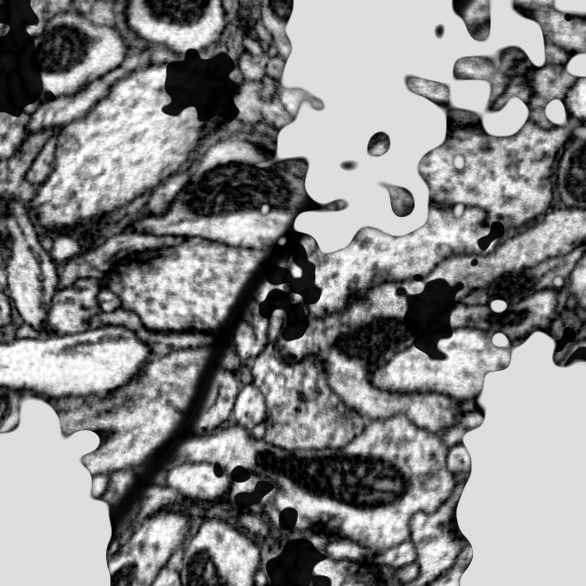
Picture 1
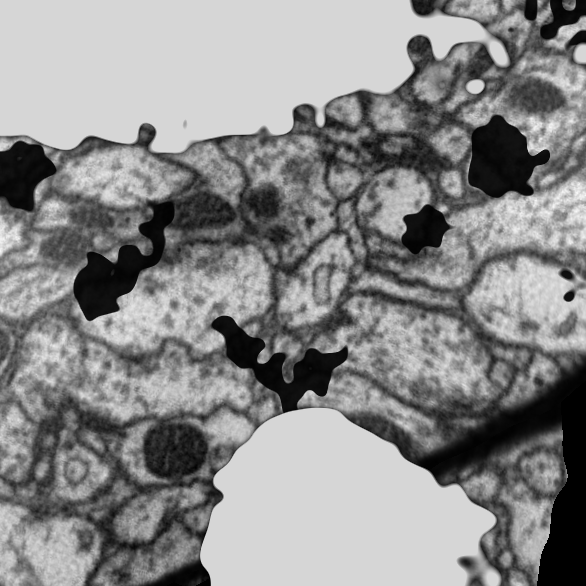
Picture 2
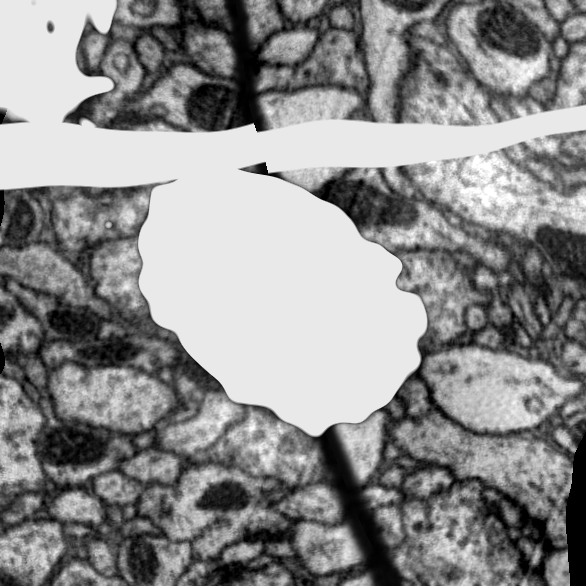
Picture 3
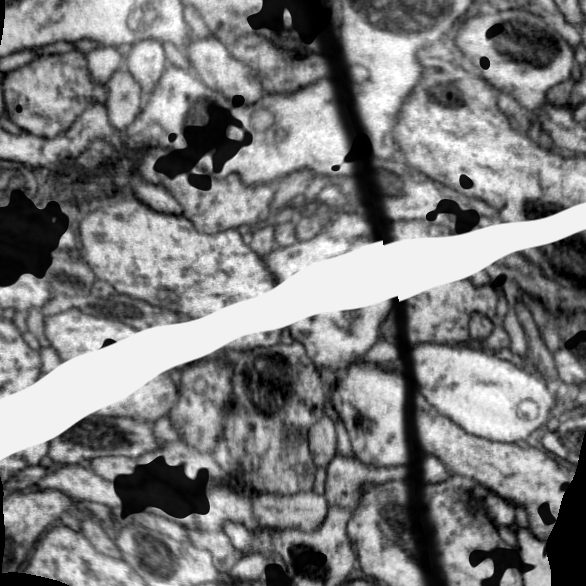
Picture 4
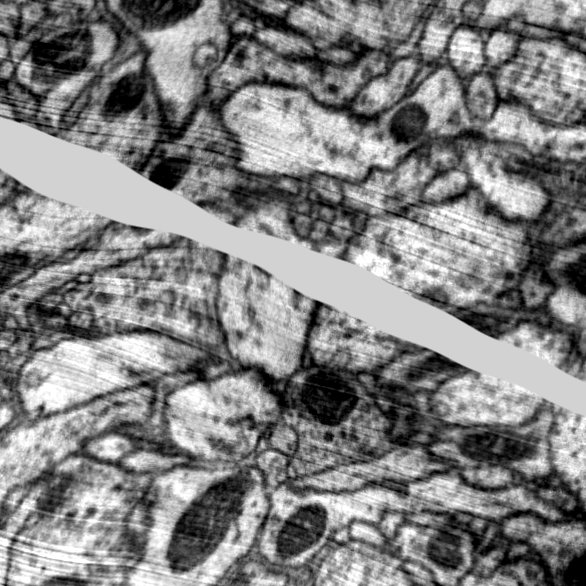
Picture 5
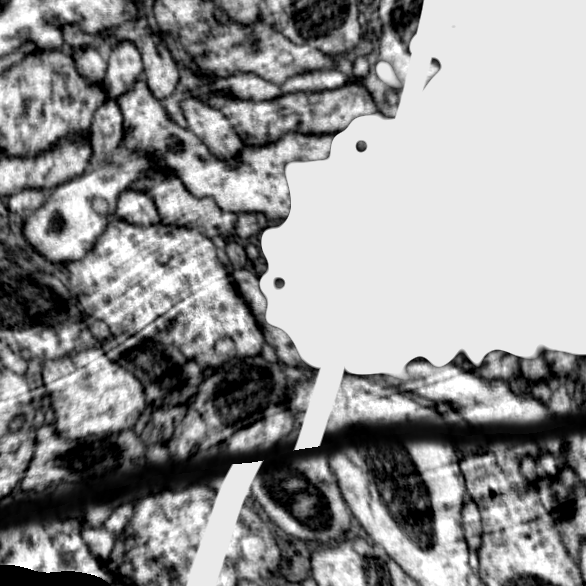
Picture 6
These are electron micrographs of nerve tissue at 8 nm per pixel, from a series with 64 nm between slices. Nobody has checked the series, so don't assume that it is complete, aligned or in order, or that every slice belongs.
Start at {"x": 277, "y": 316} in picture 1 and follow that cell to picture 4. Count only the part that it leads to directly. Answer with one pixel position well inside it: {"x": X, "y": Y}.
{"x": 275, "y": 395}

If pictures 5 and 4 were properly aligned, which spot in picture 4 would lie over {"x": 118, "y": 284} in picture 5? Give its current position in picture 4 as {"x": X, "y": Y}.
{"x": 445, "y": 290}

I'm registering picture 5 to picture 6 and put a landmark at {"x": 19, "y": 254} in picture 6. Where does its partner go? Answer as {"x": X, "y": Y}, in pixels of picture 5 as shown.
{"x": 572, "y": 222}

